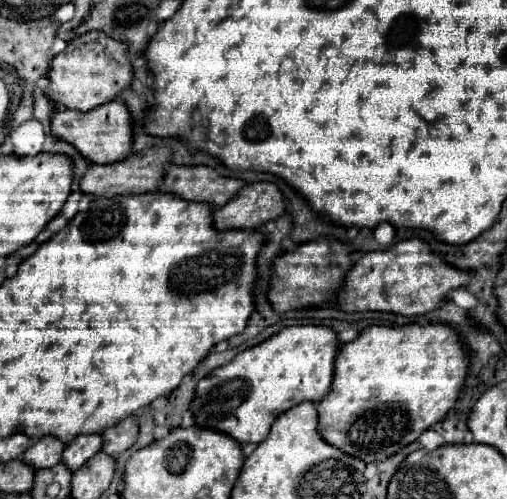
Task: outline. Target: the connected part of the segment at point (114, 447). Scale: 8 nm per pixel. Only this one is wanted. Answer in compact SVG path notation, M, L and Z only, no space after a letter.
M126 417L118 425L112 425L102 433L102 451L108 455L120 455L138 439L138 425Z

